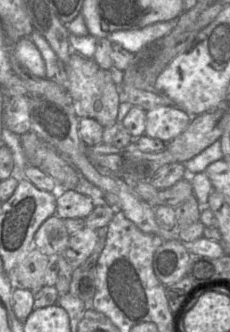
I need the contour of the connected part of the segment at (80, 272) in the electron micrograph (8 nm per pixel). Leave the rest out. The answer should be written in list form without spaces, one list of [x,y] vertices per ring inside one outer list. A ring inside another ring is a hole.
[[[103,227],[97,231],[98,243],[87,260],[73,270],[69,289],[71,295],[87,305],[90,305],[97,291],[97,262],[105,246],[107,228]]]

